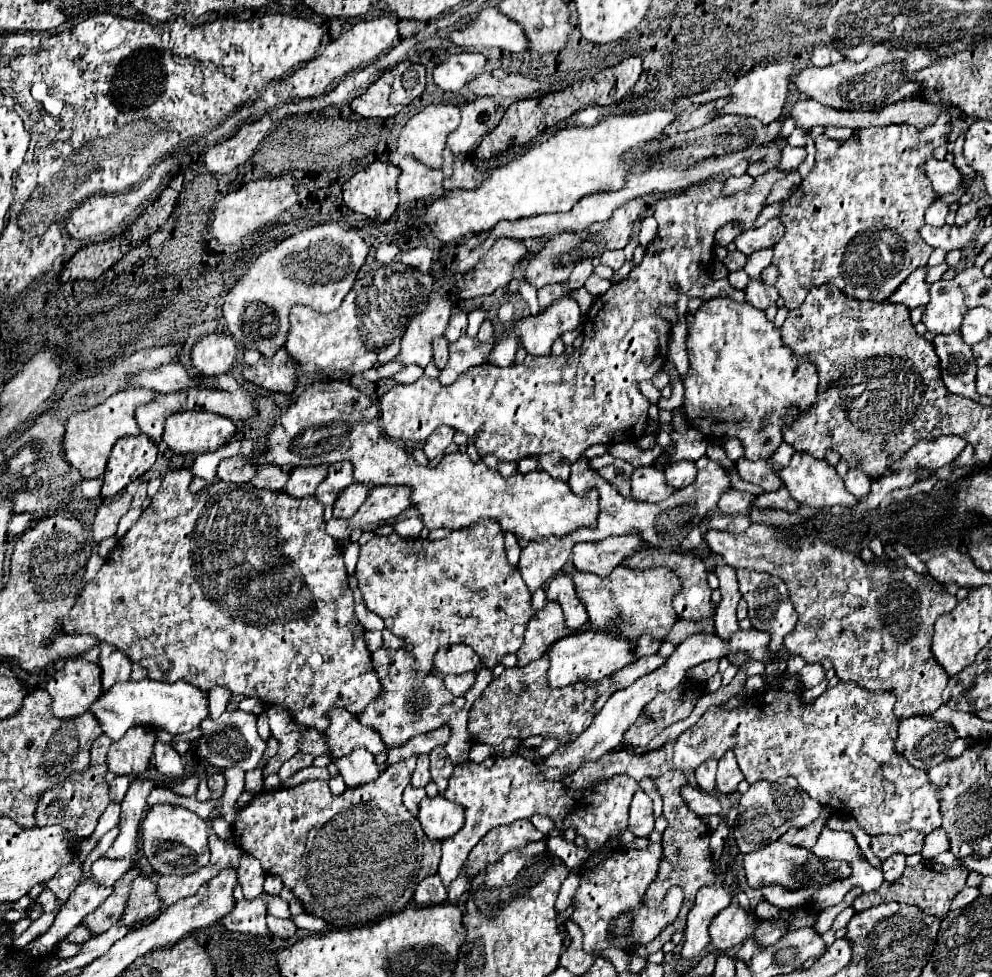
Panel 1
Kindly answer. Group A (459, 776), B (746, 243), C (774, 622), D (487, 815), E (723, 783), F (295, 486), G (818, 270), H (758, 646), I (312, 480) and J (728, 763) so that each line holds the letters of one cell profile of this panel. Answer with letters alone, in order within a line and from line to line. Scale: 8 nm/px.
A D
B
C
E J
F I
G
H

